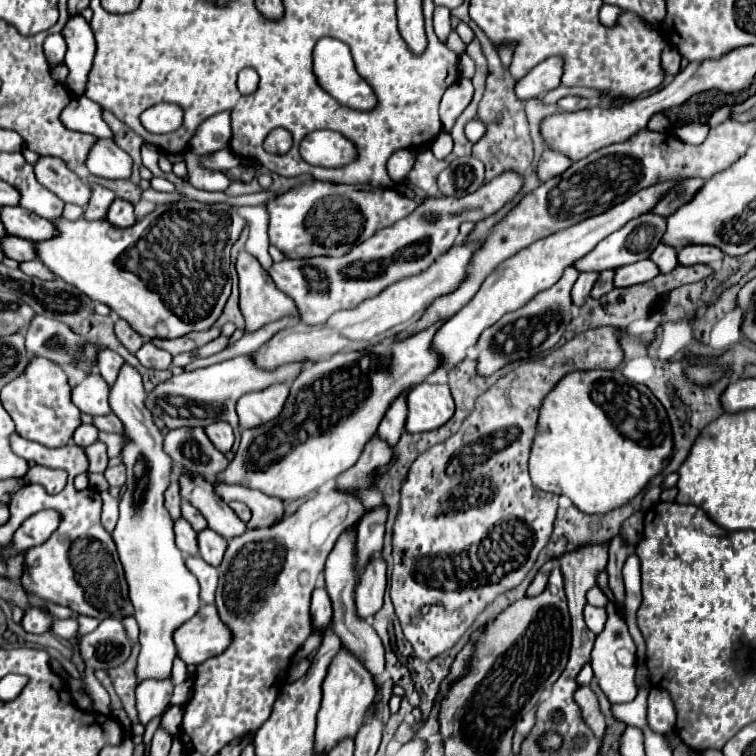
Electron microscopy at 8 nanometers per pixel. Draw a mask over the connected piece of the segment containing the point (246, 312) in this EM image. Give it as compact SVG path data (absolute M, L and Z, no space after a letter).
M240 250L238 258L236 258L236 270L238 270L238 278L240 278L240 284L238 284L240 286L240 310L246 320L246 332L256 332L262 326L282 320L286 316L300 320L300 312L294 304L294 300L274 286L268 272L260 266L260 262L252 254L248 254L246 250Z

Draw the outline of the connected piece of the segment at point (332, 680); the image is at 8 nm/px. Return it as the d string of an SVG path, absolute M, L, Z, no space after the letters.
M342 644L338 654L332 658L328 666L328 674L322 682L322 692L324 692L324 698L322 698L322 708L318 712L316 740L318 740L318 748L328 752L340 738L356 736L368 706L376 698L376 686L374 686L374 678L370 670L362 664L362 658L358 658L354 652L350 652Z

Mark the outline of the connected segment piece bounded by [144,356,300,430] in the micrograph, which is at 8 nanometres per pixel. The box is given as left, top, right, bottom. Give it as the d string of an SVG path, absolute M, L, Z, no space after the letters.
M238 356L220 364L212 364L206 368L198 368L192 372L182 372L178 376L172 376L166 382L160 382L150 394L146 394L146 408L150 412L158 414L158 418L164 420L168 430L180 428L180 426L202 426L206 428L212 422L226 420L232 424L234 430L238 430L238 416L236 416L236 402L242 394L262 390L274 382L284 382L288 378L294 378L300 372L300 364L286 364L274 372L262 372L252 364L250 356Z

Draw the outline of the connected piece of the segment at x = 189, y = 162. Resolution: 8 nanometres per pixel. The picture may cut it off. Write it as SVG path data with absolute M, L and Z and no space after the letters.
M188 151L184 158L187 169L190 170L190 184L194 188L200 188L200 190L226 190L228 188L228 178L220 172L214 172L208 170L203 166L200 166L198 156Z

